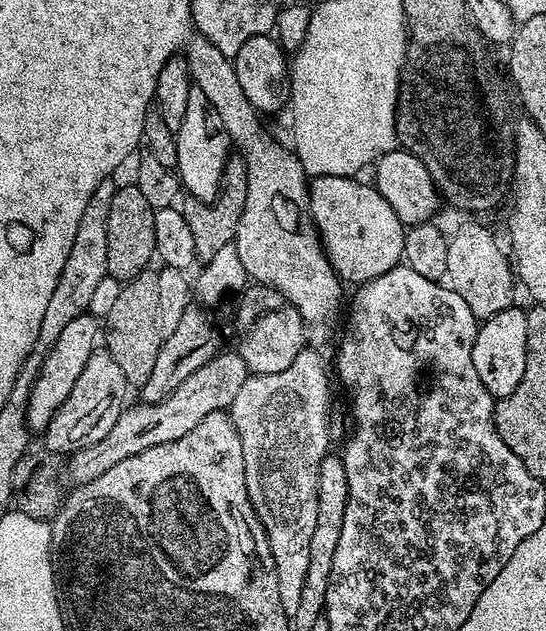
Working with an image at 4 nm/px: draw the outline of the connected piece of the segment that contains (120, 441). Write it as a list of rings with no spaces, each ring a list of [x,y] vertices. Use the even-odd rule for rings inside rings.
[[[219,351],[214,359],[209,360],[192,378],[180,382],[180,386],[168,398],[155,404],[145,402],[131,403],[122,409],[120,418],[116,418],[116,426],[100,438],[92,446],[84,446],[84,450],[73,453],[68,460],[68,476],[74,479],[75,485],[92,482],[92,478],[100,478],[104,470],[116,466],[116,462],[124,462],[124,458],[132,458],[132,454],[140,454],[140,450],[148,450],[148,446],[160,446],[164,442],[176,442],[176,438],[184,438],[188,430],[196,430],[204,418],[213,412],[225,412],[240,394],[240,386],[244,386],[248,375],[244,362],[237,351]]]

